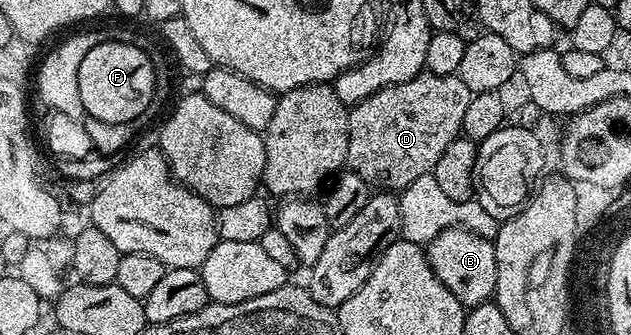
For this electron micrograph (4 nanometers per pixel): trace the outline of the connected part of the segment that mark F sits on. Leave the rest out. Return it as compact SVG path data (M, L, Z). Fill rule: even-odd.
M114 40L94 46L90 50L90 54L87 54L86 58L82 58L82 66L78 69L78 94L82 98L82 106L85 113L98 122L121 124L138 118L150 104L151 98L155 94L155 86L155 70L152 68L151 57L138 46Z

